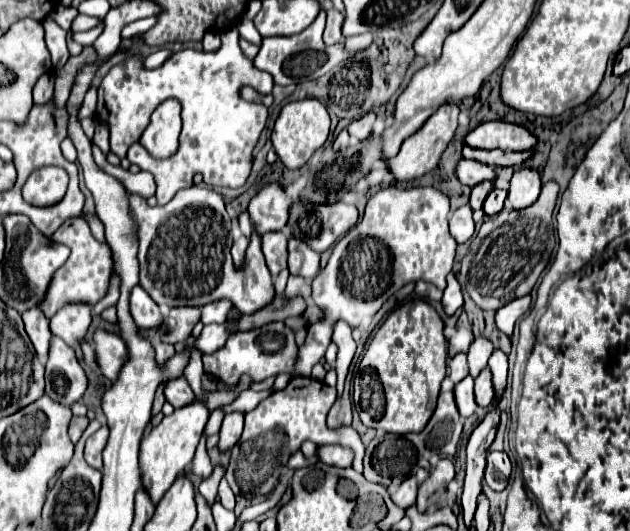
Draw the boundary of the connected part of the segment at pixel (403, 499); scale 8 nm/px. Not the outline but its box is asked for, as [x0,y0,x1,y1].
[392,477,418,509]

